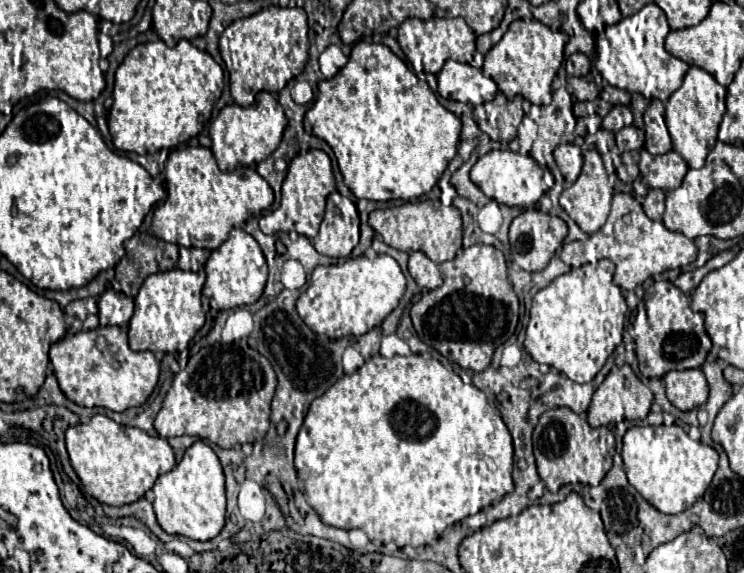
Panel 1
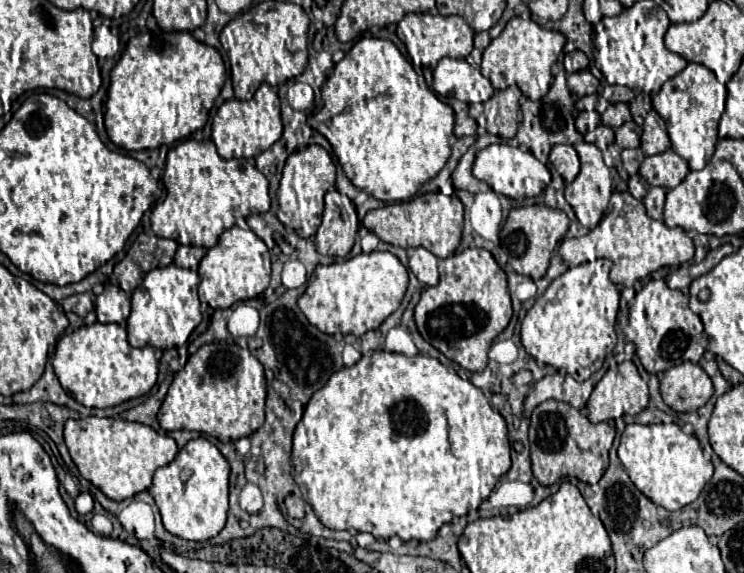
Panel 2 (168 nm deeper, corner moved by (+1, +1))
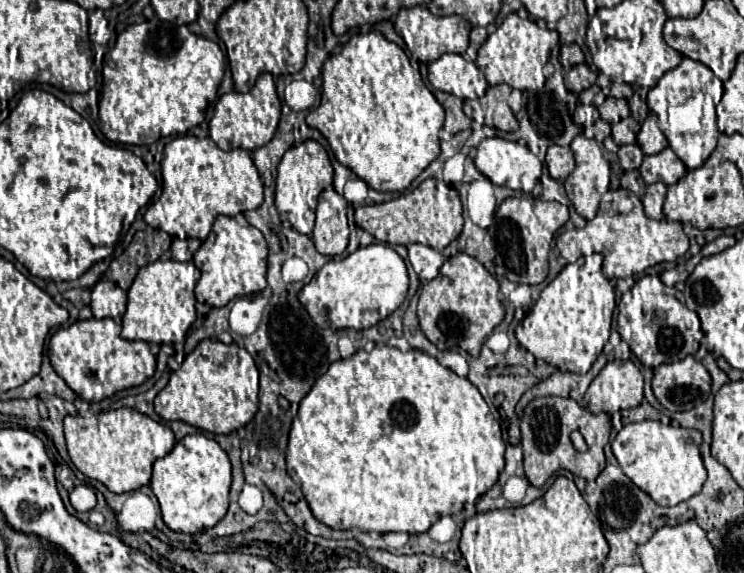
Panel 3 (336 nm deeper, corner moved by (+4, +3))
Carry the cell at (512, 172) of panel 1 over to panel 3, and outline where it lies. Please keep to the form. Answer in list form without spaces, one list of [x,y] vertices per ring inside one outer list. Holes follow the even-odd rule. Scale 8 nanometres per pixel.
[[[500,137],[484,139],[478,145],[474,163],[476,163],[478,171],[482,175],[486,175],[494,185],[508,187],[508,189],[514,189],[514,191],[524,191],[526,195],[532,191],[532,187],[538,183],[538,179],[542,175],[540,159],[526,145],[520,145],[516,141],[506,141],[506,139],[500,139]]]

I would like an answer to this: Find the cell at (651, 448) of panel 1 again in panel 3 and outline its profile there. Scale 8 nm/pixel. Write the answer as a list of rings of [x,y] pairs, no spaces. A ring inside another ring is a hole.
[[[662,421],[628,423],[618,431],[612,451],[626,477],[662,507],[674,507],[690,499],[706,481],[706,467],[700,449],[694,443],[694,435],[682,427],[672,427]]]

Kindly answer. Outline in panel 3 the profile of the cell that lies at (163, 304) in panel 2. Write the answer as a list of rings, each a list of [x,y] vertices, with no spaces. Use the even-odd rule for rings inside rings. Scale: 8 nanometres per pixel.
[[[158,259],[140,269],[132,287],[128,289],[128,309],[122,315],[122,337],[158,345],[184,341],[186,331],[196,319],[194,287],[198,279],[200,271],[194,267],[194,263],[178,263],[172,259]]]

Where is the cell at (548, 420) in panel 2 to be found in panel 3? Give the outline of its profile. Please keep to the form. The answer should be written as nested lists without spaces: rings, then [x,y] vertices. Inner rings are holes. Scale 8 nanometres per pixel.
[[[540,397],[528,403],[524,409],[524,417],[520,421],[522,429],[522,447],[524,447],[524,469],[526,477],[534,487],[542,487],[554,473],[570,471],[572,475],[584,477],[586,481],[594,481],[606,465],[604,445],[610,439],[610,417],[606,413],[592,415],[586,407],[580,407],[570,397]],[[572,431],[580,431],[588,451],[580,453],[574,449],[570,441]]]

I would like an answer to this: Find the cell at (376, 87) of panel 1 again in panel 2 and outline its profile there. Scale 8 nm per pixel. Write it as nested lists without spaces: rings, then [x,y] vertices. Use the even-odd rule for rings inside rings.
[[[363,37],[345,57],[335,63],[331,77],[321,89],[323,105],[315,109],[307,123],[317,129],[333,147],[345,175],[351,183],[381,201],[407,201],[431,177],[435,177],[451,155],[449,137],[453,135],[455,113],[449,105],[439,101],[427,87],[423,75],[413,71],[411,63],[387,39]]]

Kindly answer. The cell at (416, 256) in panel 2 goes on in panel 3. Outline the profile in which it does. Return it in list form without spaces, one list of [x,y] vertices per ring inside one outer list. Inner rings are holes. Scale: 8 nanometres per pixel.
[[[422,243],[408,245],[408,259],[410,259],[410,263],[412,263],[412,267],[422,283],[432,281],[444,263],[442,255],[436,249],[422,245]]]

